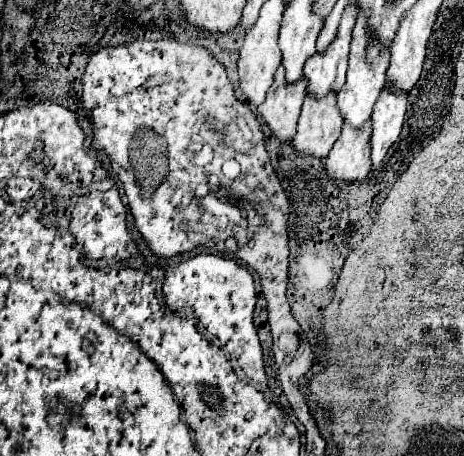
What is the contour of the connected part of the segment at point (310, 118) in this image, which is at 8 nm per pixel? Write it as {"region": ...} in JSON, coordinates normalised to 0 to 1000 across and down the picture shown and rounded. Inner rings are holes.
{"region":[[[707,202],[698,215],[659,211],[629,320],[638,333],[703,346],[733,298],[733,276],[737,254],[724,232],[724,202]]]}

